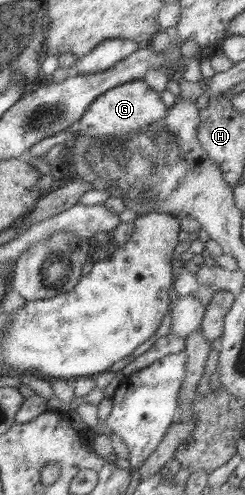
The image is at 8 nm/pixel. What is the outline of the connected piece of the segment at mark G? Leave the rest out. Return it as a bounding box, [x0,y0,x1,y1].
[75,79,168,140]

